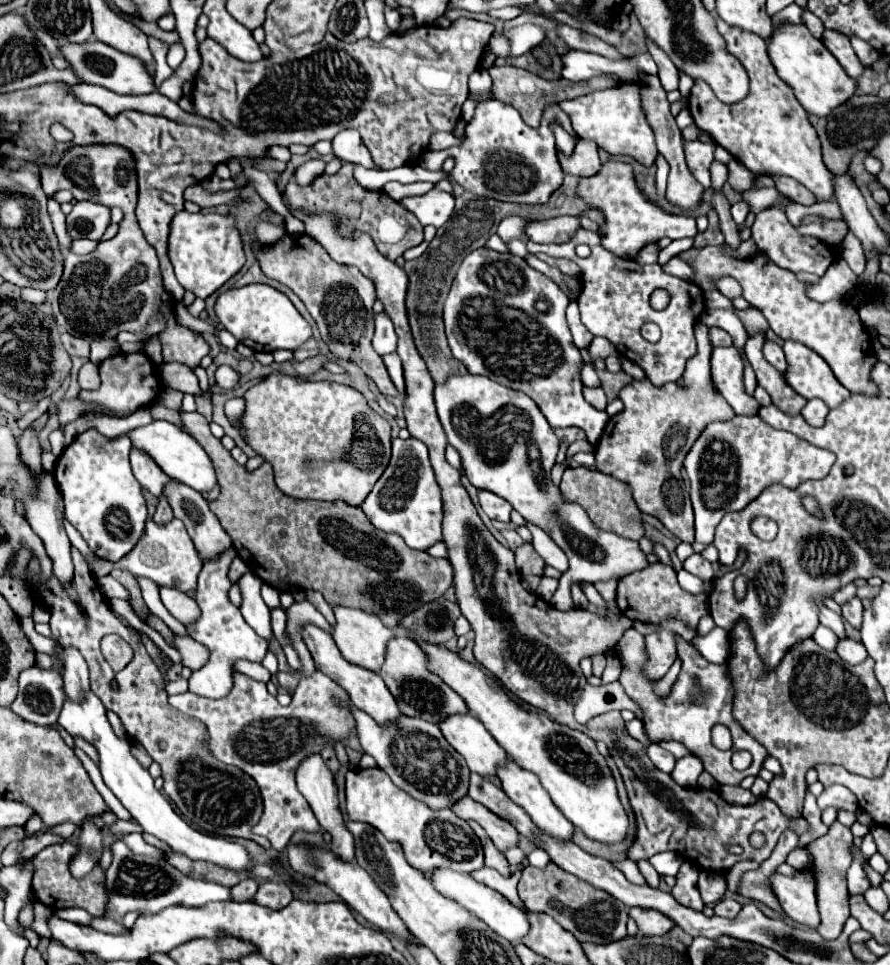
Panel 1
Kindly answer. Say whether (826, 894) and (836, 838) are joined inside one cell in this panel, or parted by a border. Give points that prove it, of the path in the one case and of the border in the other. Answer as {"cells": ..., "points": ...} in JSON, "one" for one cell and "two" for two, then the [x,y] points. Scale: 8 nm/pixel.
{"cells":"one","points":[[829,866]]}

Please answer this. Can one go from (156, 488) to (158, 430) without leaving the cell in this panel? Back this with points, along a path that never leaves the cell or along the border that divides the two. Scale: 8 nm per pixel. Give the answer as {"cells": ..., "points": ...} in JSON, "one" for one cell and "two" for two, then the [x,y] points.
{"cells":"two","points":[[132,449],[136,449],[149,456],[158,465],[158,468],[161,468],[161,471],[167,477],[170,477],[170,480]]}

